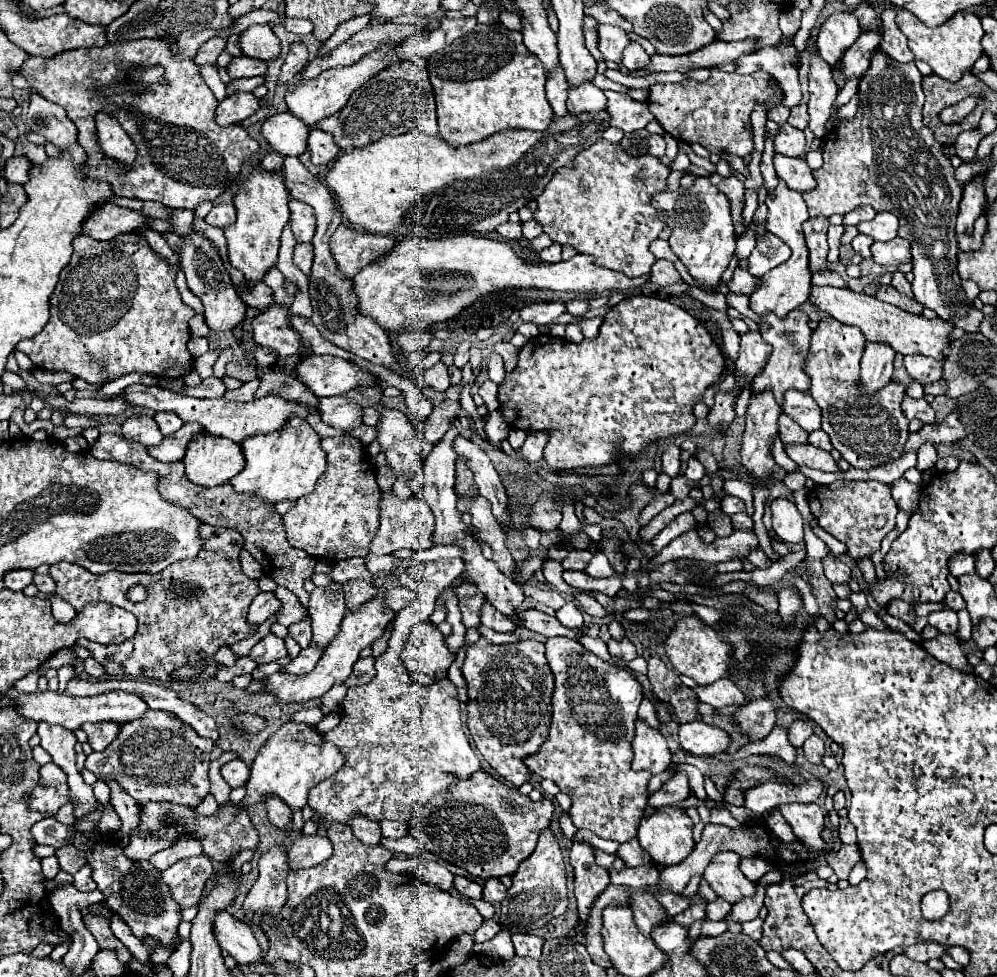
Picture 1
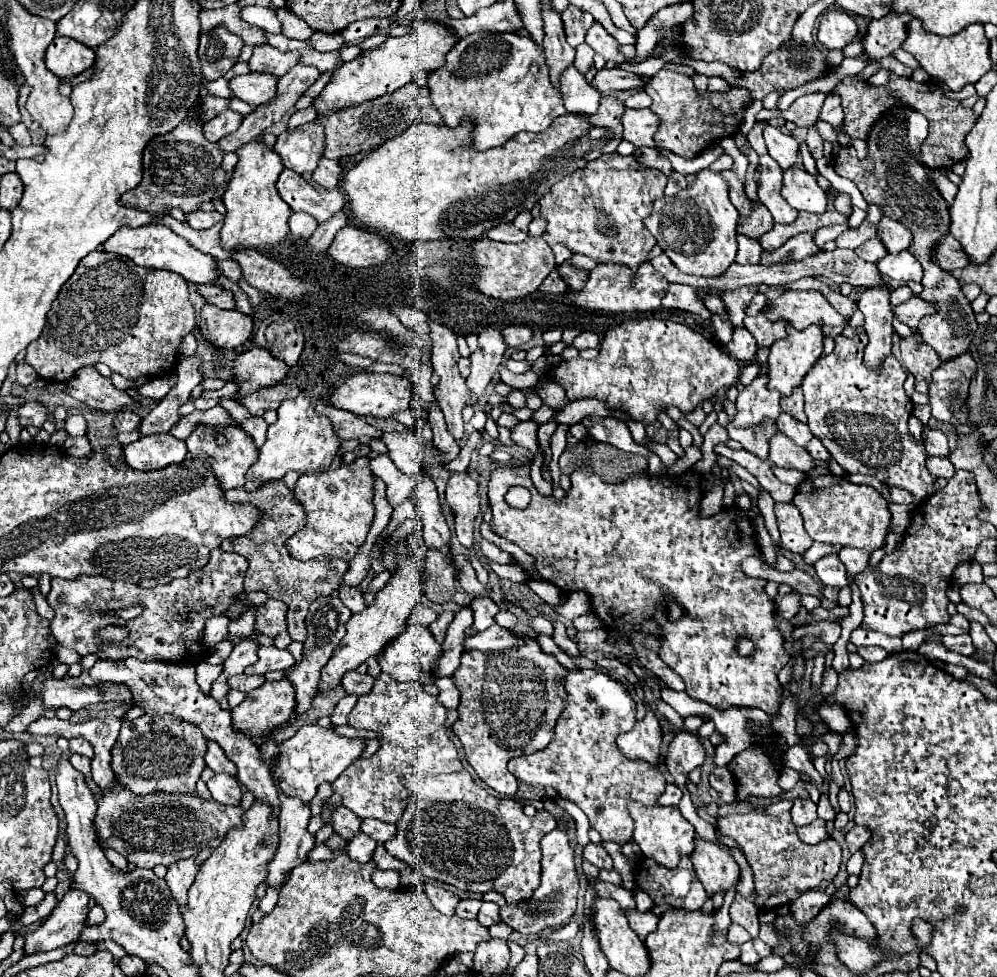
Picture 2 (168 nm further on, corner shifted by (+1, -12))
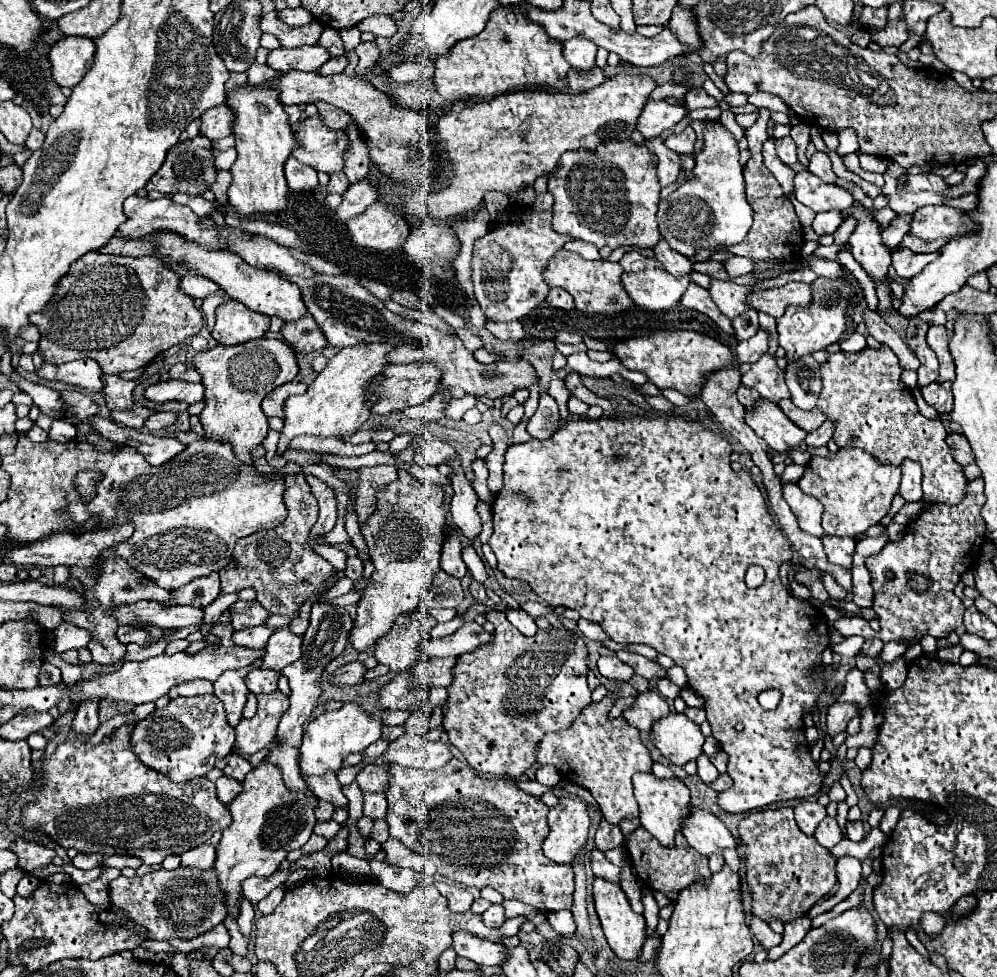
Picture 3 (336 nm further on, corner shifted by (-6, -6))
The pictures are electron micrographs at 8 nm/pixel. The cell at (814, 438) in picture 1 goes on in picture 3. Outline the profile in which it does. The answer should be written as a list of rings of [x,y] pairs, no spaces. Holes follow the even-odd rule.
[[[825,421],[819,429],[815,429],[813,433],[807,433],[807,439],[805,439],[805,445],[807,447],[823,447],[831,441],[831,435],[833,435],[833,425],[829,425],[829,421]]]

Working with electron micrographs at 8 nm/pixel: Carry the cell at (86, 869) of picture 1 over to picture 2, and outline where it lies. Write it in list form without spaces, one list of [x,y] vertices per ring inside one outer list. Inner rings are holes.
[[[68,891],[56,905],[54,913],[44,921],[44,925],[24,935],[24,955],[52,951],[68,943],[76,943],[86,925],[88,911],[94,905],[94,899],[90,899],[90,895],[86,895],[84,891]]]

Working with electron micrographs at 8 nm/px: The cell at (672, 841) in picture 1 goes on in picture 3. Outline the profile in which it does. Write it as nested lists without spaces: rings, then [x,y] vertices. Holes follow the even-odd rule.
[[[635,773],[633,775],[633,789],[635,789],[635,799],[639,803],[639,821],[641,827],[647,829],[663,847],[673,847],[675,845],[675,835],[681,831],[683,821],[689,817],[691,805],[689,805],[689,789],[685,787],[683,781],[677,777],[673,779],[659,779],[651,773]]]

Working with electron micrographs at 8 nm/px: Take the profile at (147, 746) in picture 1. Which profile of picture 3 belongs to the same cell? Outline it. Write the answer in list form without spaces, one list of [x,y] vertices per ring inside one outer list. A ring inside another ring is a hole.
[[[215,695],[177,697],[167,707],[155,709],[149,717],[141,719],[131,733],[131,749],[137,759],[173,783],[205,777],[215,767],[217,757],[223,759],[233,749],[233,743],[233,727],[229,727],[223,703]]]

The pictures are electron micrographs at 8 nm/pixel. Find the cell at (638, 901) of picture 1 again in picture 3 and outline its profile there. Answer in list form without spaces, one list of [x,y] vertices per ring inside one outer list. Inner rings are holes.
[[[593,849],[593,859],[591,859],[591,865],[593,865],[593,873],[595,877],[601,877],[605,881],[613,881],[613,883],[621,883],[621,869],[615,867],[613,863],[607,861],[607,857]]]

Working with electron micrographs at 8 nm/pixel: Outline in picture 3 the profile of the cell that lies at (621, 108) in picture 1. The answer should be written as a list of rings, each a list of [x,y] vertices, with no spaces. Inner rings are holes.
[[[647,101],[643,113],[637,121],[637,131],[645,139],[657,137],[663,129],[675,127],[683,117],[687,109],[683,105],[669,105],[667,101]]]

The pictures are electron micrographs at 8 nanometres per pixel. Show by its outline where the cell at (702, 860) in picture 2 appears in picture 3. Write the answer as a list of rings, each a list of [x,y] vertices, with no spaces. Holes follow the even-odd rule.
[[[693,807],[691,815],[685,819],[683,835],[687,843],[705,857],[737,847],[731,831],[713,813],[697,807]]]

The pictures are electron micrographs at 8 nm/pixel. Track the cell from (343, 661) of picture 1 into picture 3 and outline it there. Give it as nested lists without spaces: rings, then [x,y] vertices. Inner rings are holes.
[[[399,471],[399,477],[377,493],[377,513],[373,513],[369,525],[361,529],[375,571],[371,575],[373,587],[369,587],[357,603],[357,619],[349,635],[355,651],[363,653],[373,647],[393,629],[397,617],[419,607],[429,585],[433,585],[433,573],[439,569],[445,527],[443,491],[439,487],[419,483],[417,477]]]

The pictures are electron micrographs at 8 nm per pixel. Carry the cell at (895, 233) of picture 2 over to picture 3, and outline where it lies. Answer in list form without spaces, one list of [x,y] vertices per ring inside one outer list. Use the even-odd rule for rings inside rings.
[[[927,205],[921,207],[913,213],[911,225],[909,225],[909,235],[933,241],[939,237],[957,237],[961,233],[967,233],[973,229],[973,223],[967,221],[963,211],[945,207],[945,205]]]

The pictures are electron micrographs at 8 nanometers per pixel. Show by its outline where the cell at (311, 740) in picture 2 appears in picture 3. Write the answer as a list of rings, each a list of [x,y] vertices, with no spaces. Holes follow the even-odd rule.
[[[345,703],[339,711],[329,711],[315,717],[303,735],[299,769],[303,775],[325,775],[327,771],[339,771],[347,755],[365,751],[371,743],[381,739],[381,721],[371,719],[357,703]]]

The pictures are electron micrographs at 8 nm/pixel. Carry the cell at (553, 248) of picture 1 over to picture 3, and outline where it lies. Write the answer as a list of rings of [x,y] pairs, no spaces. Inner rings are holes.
[[[553,287],[547,295],[547,301],[551,303],[551,307],[557,307],[557,309],[565,309],[565,311],[571,311],[575,309],[575,303],[573,303],[573,297],[565,291],[565,289],[559,289],[559,287]]]

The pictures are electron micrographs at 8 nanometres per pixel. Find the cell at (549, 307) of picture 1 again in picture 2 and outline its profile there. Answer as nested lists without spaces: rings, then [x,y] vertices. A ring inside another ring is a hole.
[[[510,325],[510,327],[504,327],[502,329],[502,337],[504,337],[504,343],[508,347],[518,347],[522,343],[526,343],[530,337],[532,337],[532,331],[528,327],[520,327],[520,325]]]

